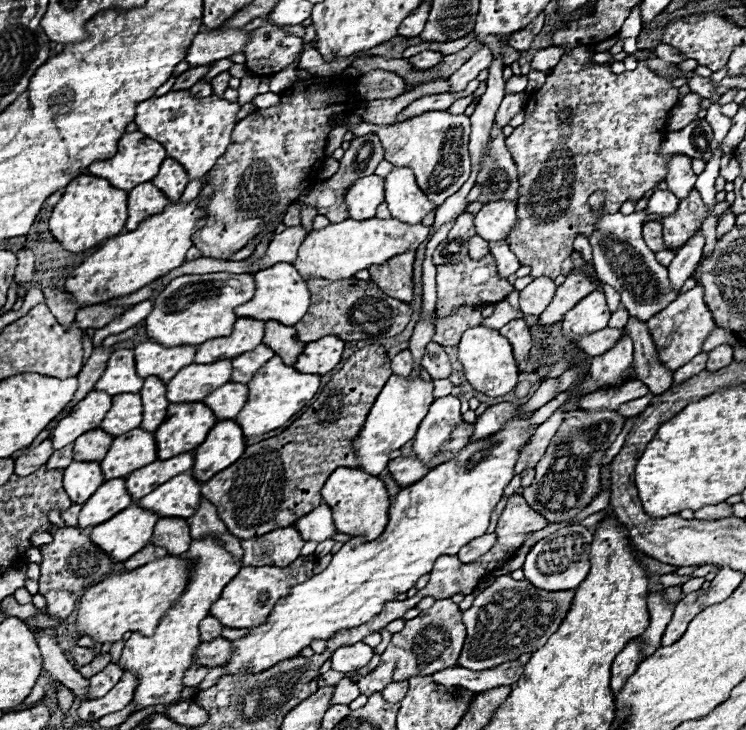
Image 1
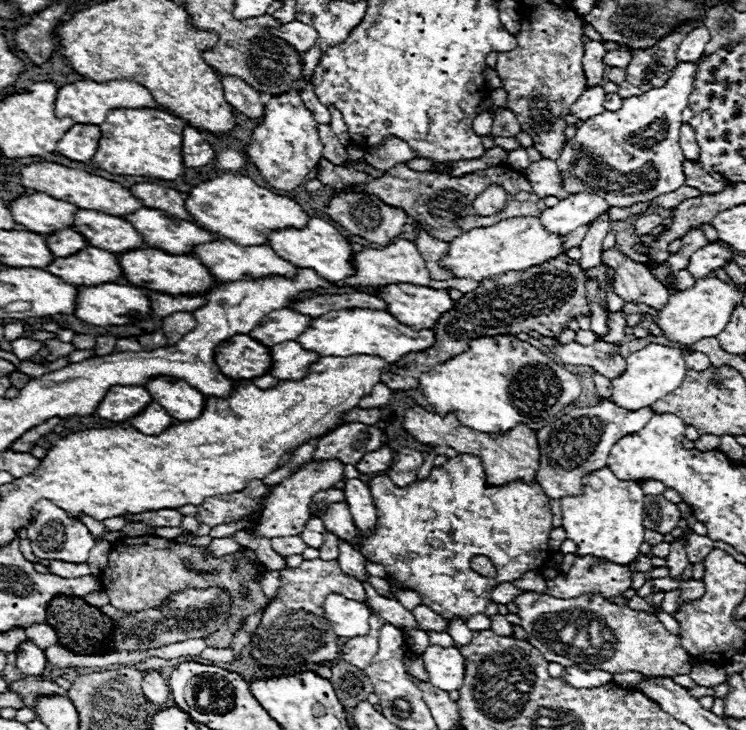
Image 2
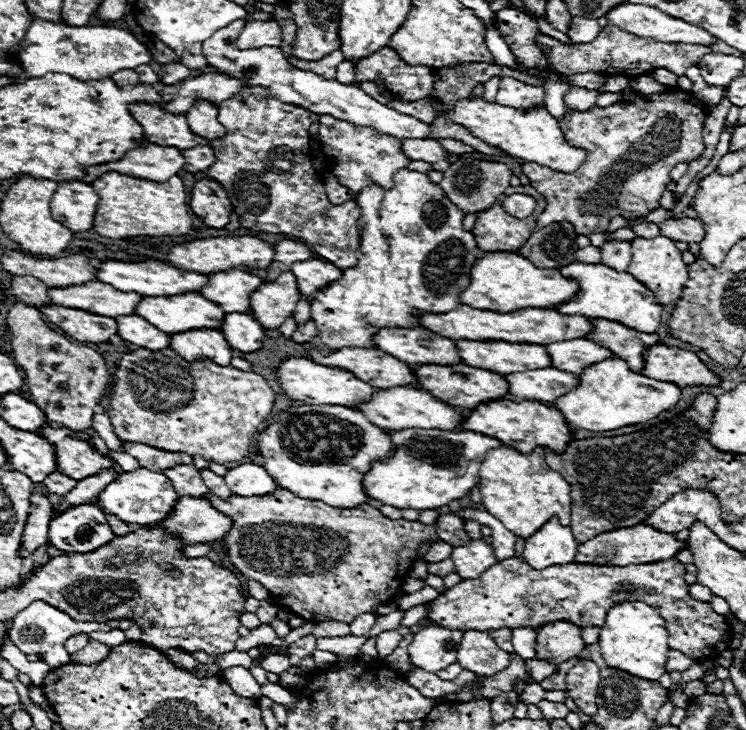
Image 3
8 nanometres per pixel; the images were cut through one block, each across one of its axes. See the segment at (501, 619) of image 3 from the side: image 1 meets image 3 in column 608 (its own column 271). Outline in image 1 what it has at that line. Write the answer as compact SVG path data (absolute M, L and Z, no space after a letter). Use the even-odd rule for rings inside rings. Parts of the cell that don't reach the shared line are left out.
M300 556L296 558L290 566L286 568L278 568L278 566L248 566L248 568L240 568L240 574L228 582L228 586L224 586L220 598L210 606L210 616L218 618L222 626L228 628L252 628L258 626L264 616L268 616L268 610L272 610L272 606L276 604L278 598L282 598L292 586L304 582L308 576L312 576L312 568L316 564L316 556Z

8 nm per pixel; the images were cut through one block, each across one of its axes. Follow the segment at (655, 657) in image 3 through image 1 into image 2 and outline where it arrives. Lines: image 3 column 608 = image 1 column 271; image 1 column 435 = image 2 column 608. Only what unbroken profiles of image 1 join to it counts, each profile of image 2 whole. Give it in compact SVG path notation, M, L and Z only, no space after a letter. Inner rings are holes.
M596 470L584 478L584 494L562 498L562 528L566 536L576 542L578 556L596 556L614 564L630 566L640 554L644 542L644 492L638 482L618 480L612 470Z

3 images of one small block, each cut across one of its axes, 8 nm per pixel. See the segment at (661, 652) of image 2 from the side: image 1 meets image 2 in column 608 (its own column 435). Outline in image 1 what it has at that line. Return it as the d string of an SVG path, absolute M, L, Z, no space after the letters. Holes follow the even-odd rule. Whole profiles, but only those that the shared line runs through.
M450 598L436 600L436 604L428 610L422 610L420 616L406 622L404 630L394 634L388 642L388 648L382 654L380 666L372 670L372 674L364 676L358 682L358 688L362 694L372 696L374 692L380 692L390 682L402 682L410 676L432 676L434 672L446 670L456 666L456 658L460 656L462 644L466 638L466 630L462 624L462 612Z

